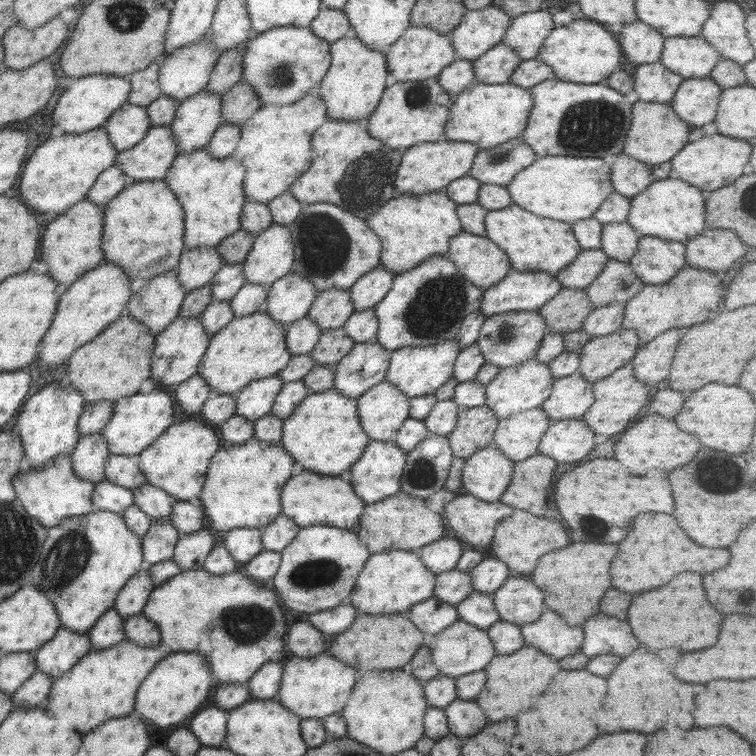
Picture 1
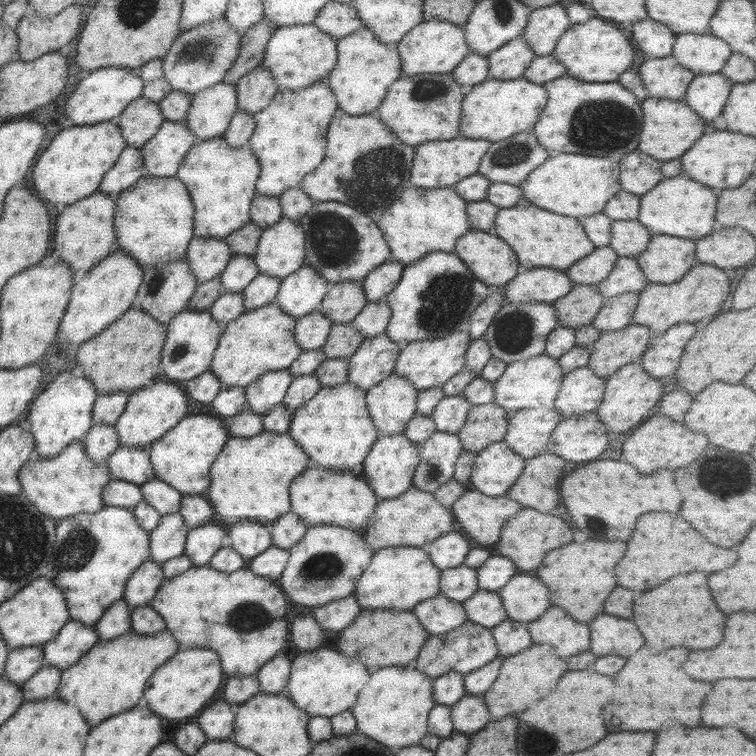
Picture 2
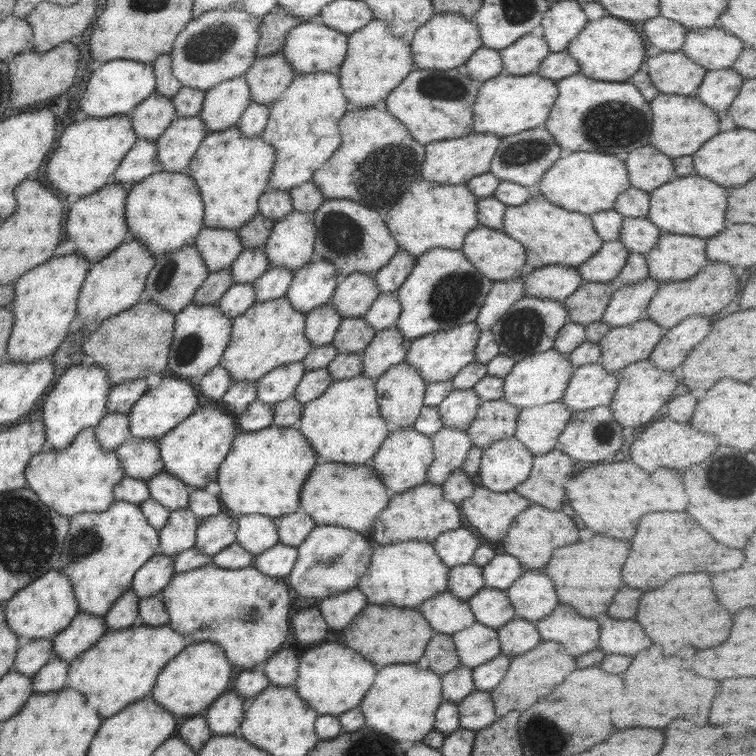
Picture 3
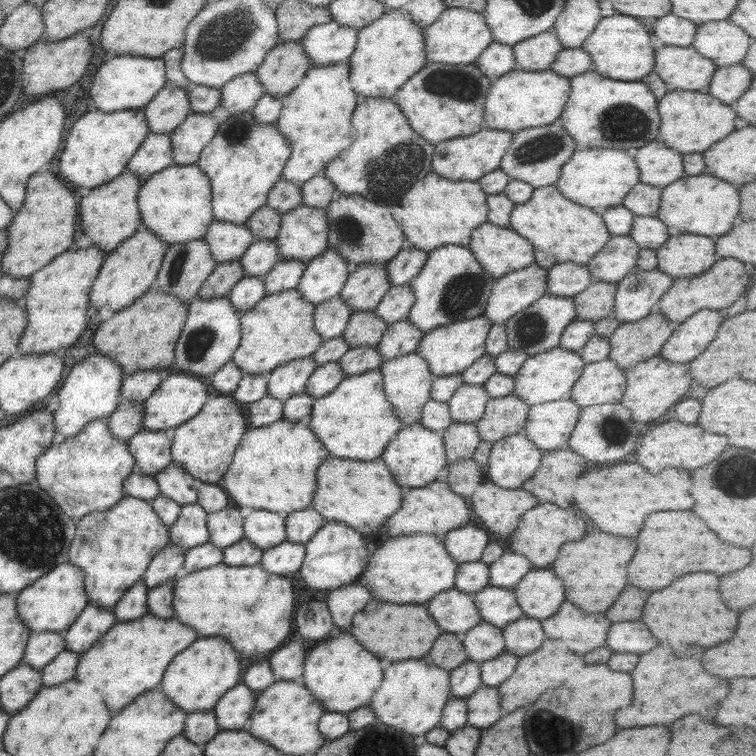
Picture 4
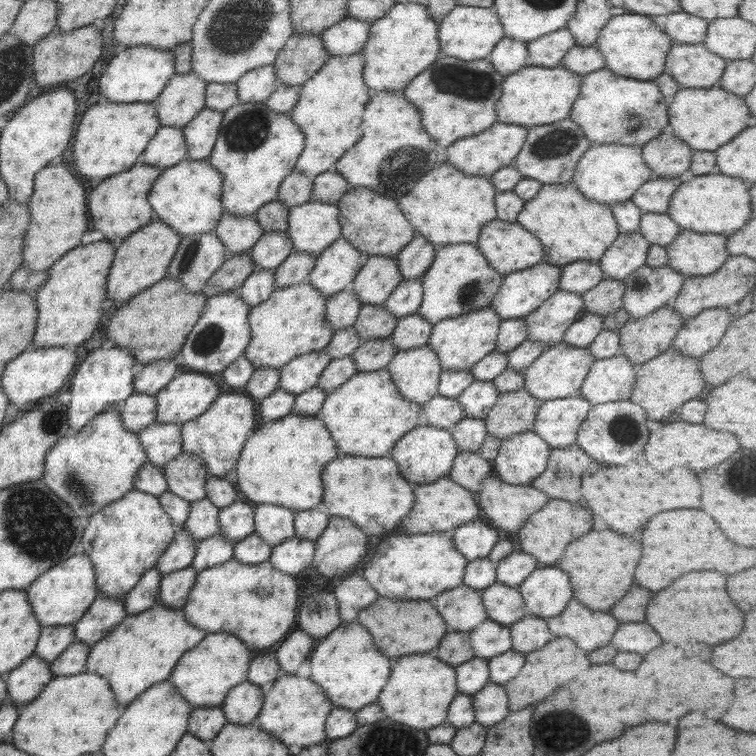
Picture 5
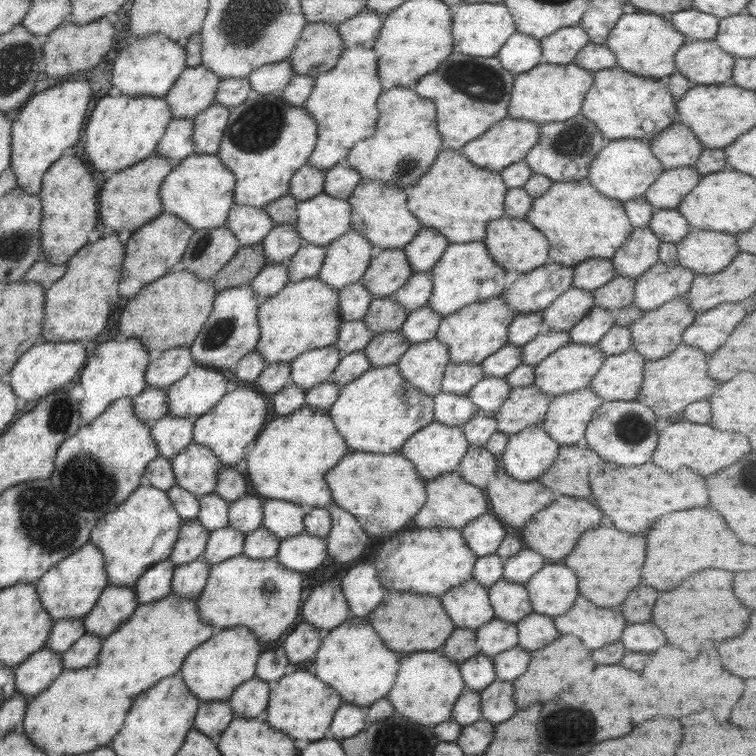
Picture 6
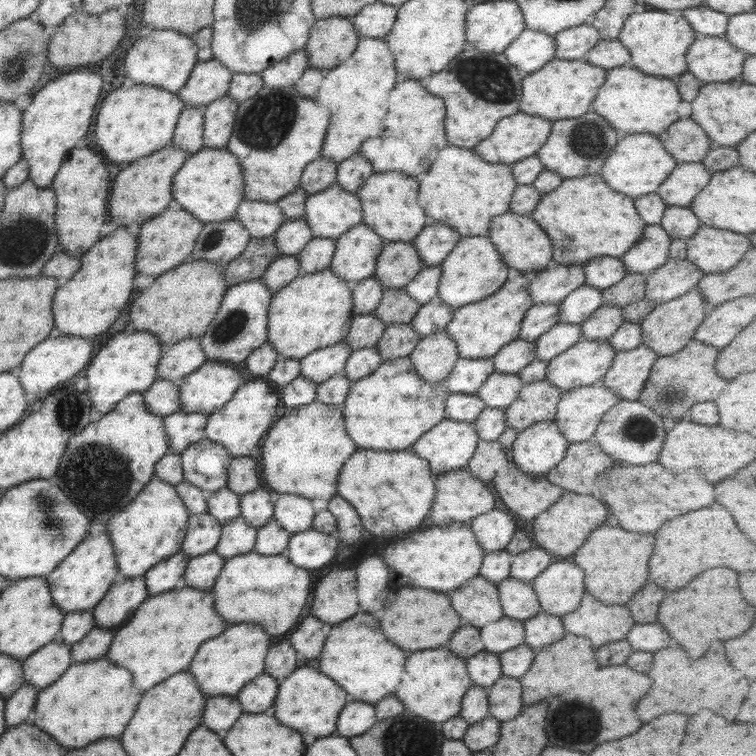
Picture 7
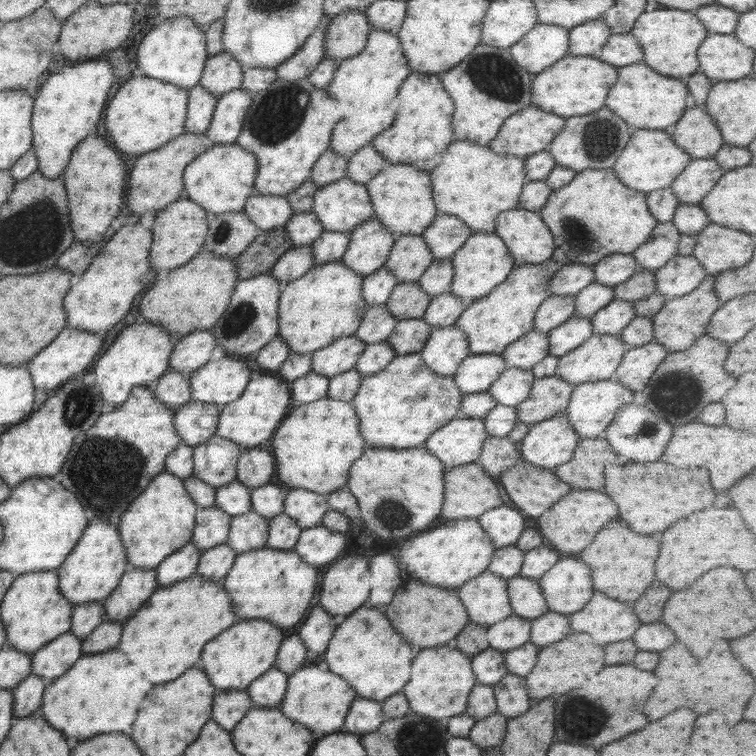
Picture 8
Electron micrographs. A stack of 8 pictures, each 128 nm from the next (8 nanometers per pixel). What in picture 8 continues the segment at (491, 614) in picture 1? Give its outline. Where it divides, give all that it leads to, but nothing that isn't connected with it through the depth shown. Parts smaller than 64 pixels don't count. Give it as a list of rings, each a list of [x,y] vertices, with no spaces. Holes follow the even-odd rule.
[[[519,574],[507,581],[506,591],[513,615],[531,621],[548,611],[537,581],[523,578]]]

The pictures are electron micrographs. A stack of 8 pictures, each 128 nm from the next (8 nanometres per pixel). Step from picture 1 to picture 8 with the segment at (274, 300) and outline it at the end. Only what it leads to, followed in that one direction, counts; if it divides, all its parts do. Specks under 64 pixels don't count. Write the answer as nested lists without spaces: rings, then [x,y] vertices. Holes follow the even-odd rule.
[[[372,217],[355,226],[348,235],[345,252],[339,261],[362,277],[381,268],[395,239],[394,234]]]

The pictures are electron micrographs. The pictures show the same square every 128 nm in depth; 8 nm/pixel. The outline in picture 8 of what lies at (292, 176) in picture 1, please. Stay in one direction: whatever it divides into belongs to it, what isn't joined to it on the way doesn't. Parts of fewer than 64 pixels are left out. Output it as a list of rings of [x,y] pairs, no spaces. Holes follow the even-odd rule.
[[[370,30],[363,50],[339,61],[331,82],[324,89],[343,108],[340,121],[332,128],[328,148],[348,159],[356,150],[369,144],[376,134],[385,130],[395,114],[395,108],[389,108],[387,104],[391,98],[395,98],[397,88],[411,73],[412,68],[399,48],[397,36],[383,30]]]

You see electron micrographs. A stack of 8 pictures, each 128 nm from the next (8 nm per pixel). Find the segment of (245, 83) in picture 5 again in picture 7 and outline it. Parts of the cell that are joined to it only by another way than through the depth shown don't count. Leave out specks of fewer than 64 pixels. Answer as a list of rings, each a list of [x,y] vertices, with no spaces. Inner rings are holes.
[[[299,49],[262,70],[259,76],[265,87],[278,89],[295,84],[307,68],[307,55],[303,49]]]

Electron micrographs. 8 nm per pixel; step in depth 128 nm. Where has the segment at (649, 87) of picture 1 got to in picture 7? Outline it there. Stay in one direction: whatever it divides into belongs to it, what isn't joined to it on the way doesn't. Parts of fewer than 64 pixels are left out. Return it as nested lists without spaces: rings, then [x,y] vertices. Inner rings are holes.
[[[697,35],[685,53],[686,72],[703,84],[738,80],[745,57],[723,37]]]

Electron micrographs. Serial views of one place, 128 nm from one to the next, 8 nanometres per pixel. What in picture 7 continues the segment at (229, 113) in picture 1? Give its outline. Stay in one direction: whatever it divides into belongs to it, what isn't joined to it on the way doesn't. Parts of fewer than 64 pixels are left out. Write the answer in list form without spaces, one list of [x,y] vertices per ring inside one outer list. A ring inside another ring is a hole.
[[[349,18],[317,19],[303,45],[308,68],[327,71],[349,58],[359,40],[353,29],[352,20]]]

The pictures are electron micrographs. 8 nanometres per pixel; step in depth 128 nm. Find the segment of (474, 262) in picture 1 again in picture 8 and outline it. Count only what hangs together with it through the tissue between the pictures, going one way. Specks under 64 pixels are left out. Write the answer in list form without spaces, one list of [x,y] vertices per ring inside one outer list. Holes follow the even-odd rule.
[[[522,208],[504,210],[495,219],[494,232],[506,246],[515,265],[536,265],[547,260],[554,238],[538,213]]]

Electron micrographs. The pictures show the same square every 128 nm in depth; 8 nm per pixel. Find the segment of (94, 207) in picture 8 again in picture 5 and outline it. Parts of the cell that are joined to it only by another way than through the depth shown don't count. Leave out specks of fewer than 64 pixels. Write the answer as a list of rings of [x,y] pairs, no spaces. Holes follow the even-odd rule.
[[[58,161],[35,173],[31,197],[26,204],[30,221],[24,234],[22,266],[32,271],[45,271],[68,250],[77,247],[87,230],[85,190],[74,170]]]

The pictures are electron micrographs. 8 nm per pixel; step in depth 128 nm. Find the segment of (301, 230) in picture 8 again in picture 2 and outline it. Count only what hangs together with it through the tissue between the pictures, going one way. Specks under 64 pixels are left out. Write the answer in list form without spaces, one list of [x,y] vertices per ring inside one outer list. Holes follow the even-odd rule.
[[[234,255],[218,275],[221,283],[221,293],[240,291],[257,275],[256,266],[251,257]]]

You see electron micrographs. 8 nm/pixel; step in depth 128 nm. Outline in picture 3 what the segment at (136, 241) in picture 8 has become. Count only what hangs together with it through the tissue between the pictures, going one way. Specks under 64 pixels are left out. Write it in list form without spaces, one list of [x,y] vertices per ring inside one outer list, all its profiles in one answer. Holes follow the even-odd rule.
[[[75,253],[51,257],[43,264],[24,272],[11,284],[14,288],[13,309],[11,309],[14,321],[7,339],[6,360],[15,363],[28,363],[48,357],[57,350],[63,338],[66,337],[65,332],[69,330],[69,326],[72,325],[71,322],[76,318],[77,295],[81,285],[84,284],[84,278],[90,265],[82,256]]]

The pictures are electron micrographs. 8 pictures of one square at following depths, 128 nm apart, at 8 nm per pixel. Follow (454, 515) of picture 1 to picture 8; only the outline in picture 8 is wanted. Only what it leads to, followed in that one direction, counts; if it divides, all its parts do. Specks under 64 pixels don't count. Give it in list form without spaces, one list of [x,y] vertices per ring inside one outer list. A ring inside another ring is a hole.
[[[519,458],[498,475],[499,484],[519,514],[537,518],[573,488],[561,482],[552,470],[537,468]]]

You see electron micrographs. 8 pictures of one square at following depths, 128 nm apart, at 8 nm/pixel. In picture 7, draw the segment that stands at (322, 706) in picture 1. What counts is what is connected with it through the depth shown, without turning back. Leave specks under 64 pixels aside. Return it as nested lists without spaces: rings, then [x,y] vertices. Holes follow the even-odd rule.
[[[359,612],[348,619],[332,625],[325,637],[319,657],[319,672],[332,678],[353,701],[374,705],[383,697],[388,697],[401,674],[407,654],[387,642],[381,634],[379,624],[369,613]]]

